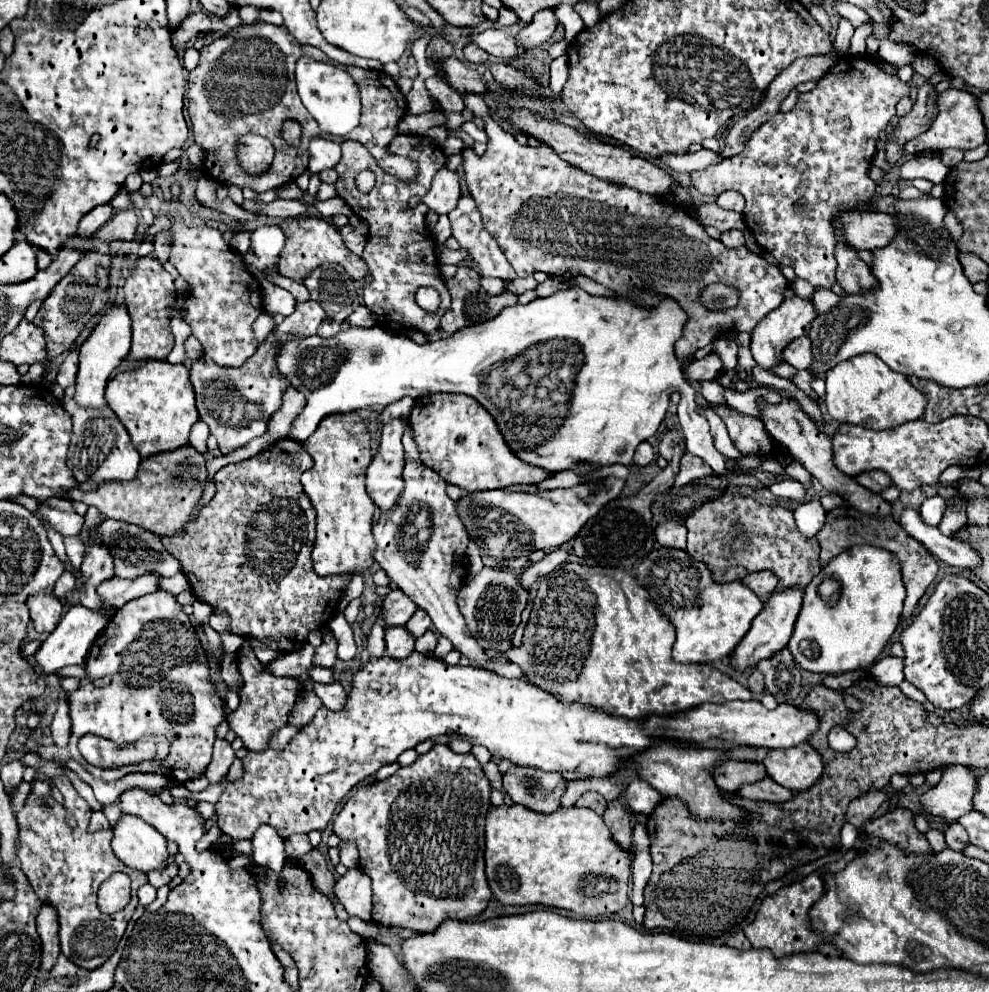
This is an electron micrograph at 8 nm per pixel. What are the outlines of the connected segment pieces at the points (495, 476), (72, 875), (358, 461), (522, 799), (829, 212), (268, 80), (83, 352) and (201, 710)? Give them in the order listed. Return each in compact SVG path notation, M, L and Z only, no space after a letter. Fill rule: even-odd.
M431 394L417 398L409 414L409 426L413 430L421 462L443 476L447 484L465 488L467 492L507 488L511 484L535 484L551 476L549 472L541 472L523 460L517 460L517 456L509 452L495 420L471 396Z
M59 776L53 780L37 780L31 786L33 792L29 794L23 810L17 812L19 822L17 856L21 862L21 870L27 876L31 888L37 892L37 896L53 904L53 908L59 914L61 952L79 968L95 970L101 964L105 964L117 950L117 944L127 928L127 922L131 920L137 908L137 890L147 882L147 876L143 872L127 868L125 864L121 864L121 860L117 860L117 856L113 856L111 830L101 830L95 834L87 832L93 810L77 794L67 776ZM53 786L59 788L59 792L65 798L65 804L53 800L51 796ZM67 812L71 812L77 818L77 828L73 830L65 822ZM113 872L125 872L131 878L133 892L131 902L127 904L125 910L105 918L97 910L97 888Z
M357 412L349 416L329 416L321 428L305 440L305 450L315 460L313 468L301 476L305 494L317 510L317 536L311 552L317 576L363 574L375 562L375 540L371 534L375 504L365 490L365 470L371 462L369 432Z
M511 766L505 772L503 786L515 804L521 804L521 806L525 806L533 812L539 812L539 814L551 814L557 808L561 808L561 796L567 788L567 784L561 780L561 776L557 776L553 772L547 774L547 772L541 772L537 768L517 768L517 766Z
M869 58L839 60L819 80L817 88L799 94L797 104L789 112L777 112L771 120L759 126L749 138L745 150L729 160L691 172L693 186L703 195L715 195L737 190L745 196L745 224L753 232L759 246L773 254L781 264L791 266L795 274L813 286L831 288L835 282L835 236L831 220L841 210L867 202L875 194L875 182L869 178L869 166L875 154L879 132L883 132L895 116L895 104L911 92L911 86L897 76L889 76Z
M261 20L251 26L237 28L237 30L229 32L227 36L211 42L209 46L203 46L199 50L199 54L201 54L201 58L199 58L197 68L189 72L187 112L189 112L189 120L193 124L193 138L205 152L203 166L209 170L211 176L213 176L213 170L217 170L217 174L219 174L219 178L213 178L213 180L217 180L225 186L237 186L237 188L247 186L255 192L267 192L267 190L279 188L283 184L295 182L295 178L307 170L307 162L309 162L309 156L307 156L309 144L307 142L319 134L319 124L313 120L313 116L309 116L307 108L303 106L301 98L297 96L295 62L303 54L315 58L315 60L327 62L327 64L331 64L331 60L325 56L325 52L321 52L317 48L301 48L301 44L297 44L297 40L289 34L289 30L285 26L273 26L273 24L267 24ZM285 120L295 120L301 124L301 144L299 146L275 144L275 160L273 160L269 172L265 172L265 176L245 176L245 172L241 172L237 168L237 150L235 150L233 140L237 140L237 136L243 136L245 132L265 136L271 142L279 140Z
M115 302L103 316L99 318L97 326L89 334L89 340L81 344L79 350L79 372L77 372L77 392L75 400L81 406L93 406L101 408L105 406L105 386L111 376L111 372L121 364L121 360L127 356L131 346L131 318L125 308L125 302Z
M159 590L155 594L131 600L129 604L125 604L125 608L119 608L115 616L111 618L111 622L107 624L107 628L93 642L87 662L85 662L85 670L89 674L89 680L83 680L81 688L69 694L69 708L71 708L71 720L73 720L69 752L71 752L71 758L77 760L87 772L107 782L115 782L133 772L159 772L159 774L165 774L169 780L187 782L205 772L213 754L215 728L225 718L223 702L215 694L215 688L209 680L209 664L207 664L205 650L199 644L197 632L191 626L189 616L183 612L181 604L175 600L173 594ZM103 676L111 676L111 682L107 686L95 686L93 680L103 678ZM89 732L99 734L115 744L131 744L141 736L163 736L169 740L171 752L165 760L151 760L151 762L141 762L133 766L103 770L103 768L91 766L77 750L77 742Z

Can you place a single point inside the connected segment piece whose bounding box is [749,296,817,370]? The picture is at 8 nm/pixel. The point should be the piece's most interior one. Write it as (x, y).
(792, 319)

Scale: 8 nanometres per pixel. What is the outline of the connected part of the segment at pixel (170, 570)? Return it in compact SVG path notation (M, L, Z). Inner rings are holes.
M103 520L97 530L101 536L101 542L109 548L113 556L115 576L133 578L133 576L139 576L141 572L157 572L159 576L175 576L181 572L179 568L181 564L177 564L177 560L169 556L169 552L165 552L161 540L153 536L151 532L145 532L143 528L137 528L135 524L125 524L125 522L115 522L115 520ZM153 560L157 564L153 564Z

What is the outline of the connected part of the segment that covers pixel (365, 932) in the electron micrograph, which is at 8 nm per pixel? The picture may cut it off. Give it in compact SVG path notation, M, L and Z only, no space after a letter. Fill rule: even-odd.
M349 918L347 922L349 922L351 930L353 930L355 934L359 934L359 936L363 936L363 938L373 938L373 936L375 936L373 924L367 924L367 922L359 920L359 918Z

